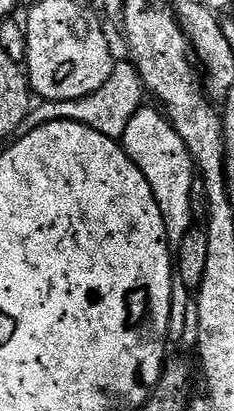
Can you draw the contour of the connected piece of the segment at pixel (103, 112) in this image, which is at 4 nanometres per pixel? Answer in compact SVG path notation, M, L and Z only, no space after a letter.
M119 62L116 63L113 74L109 74L109 82L105 82L105 86L101 86L101 90L97 90L85 98L36 103L25 118L23 128L32 132L37 130L37 126L45 126L49 122L58 120L68 120L89 126L89 130L97 130L97 134L105 134L105 138L110 140L122 141L125 126L129 126L133 114L137 114L137 110L144 107L143 96L145 97L145 89L139 77L139 71L130 62L124 62L124 64Z

